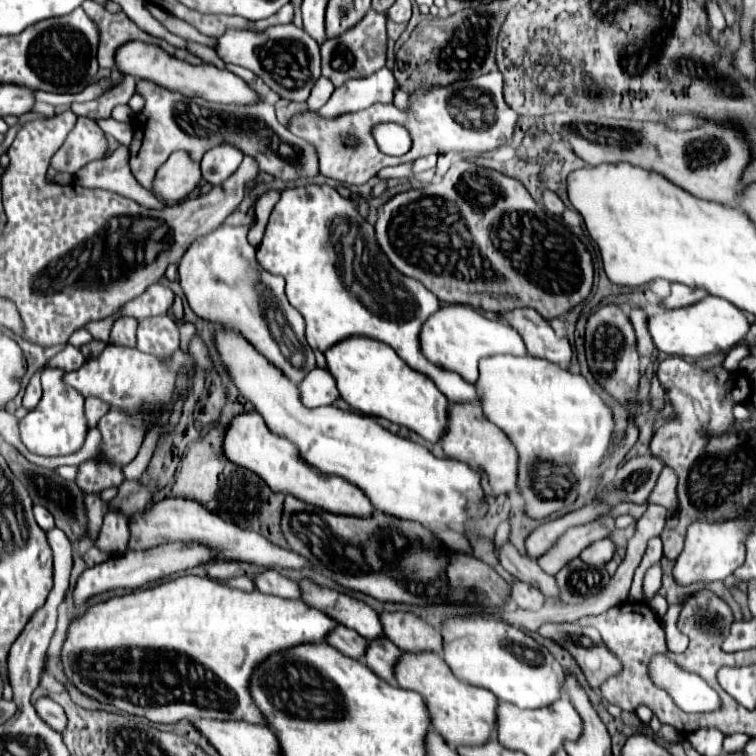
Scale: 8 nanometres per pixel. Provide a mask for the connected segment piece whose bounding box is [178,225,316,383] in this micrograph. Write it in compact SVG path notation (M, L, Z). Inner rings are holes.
M220 225L214 231L210 231L208 235L198 237L188 247L188 251L184 253L184 257L178 263L180 285L184 289L184 295L192 307L192 311L198 317L234 329L240 337L244 337L250 345L254 345L254 349L258 353L262 353L272 365L276 365L292 383L300 383L302 377L306 375L306 371L312 369L316 363L314 351L307 342L304 343L305 321L302 315L288 303L284 292L284 279L274 277L260 267L260 263L256 259L256 249L248 243L246 235L248 235L248 227ZM262 289L268 289L278 299L278 305L284 311L288 321L292 315L292 331L298 335L298 339L302 341L302 345L306 349L306 363L302 369L292 367L288 363L288 359L280 353L278 343L272 339L272 335L268 331L268 323L262 317L262 301L260 301Z

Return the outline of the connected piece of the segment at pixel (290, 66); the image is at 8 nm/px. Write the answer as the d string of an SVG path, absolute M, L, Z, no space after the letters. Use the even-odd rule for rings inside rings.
M274 25L266 31L228 29L216 37L216 53L224 63L236 63L254 71L280 97L290 101L306 101L320 77L320 45L296 25Z

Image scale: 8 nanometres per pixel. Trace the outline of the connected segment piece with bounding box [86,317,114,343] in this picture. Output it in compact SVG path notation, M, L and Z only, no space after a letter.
M108 317L108 319L98 321L98 323L88 323L88 325L86 325L86 329L92 333L92 337L94 337L94 339L108 343L108 341L106 341L106 335L110 333L112 323L114 323L114 317Z

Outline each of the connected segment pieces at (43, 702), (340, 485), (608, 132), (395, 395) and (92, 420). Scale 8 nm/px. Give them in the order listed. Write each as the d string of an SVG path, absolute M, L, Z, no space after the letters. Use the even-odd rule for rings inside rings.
M40 697L34 703L34 707L36 707L36 713L40 715L40 719L44 723L48 723L54 731L62 731L62 727L66 727L66 713L64 713L64 709L58 703L54 703L50 697Z
M248 411L234 417L224 439L224 453L232 463L238 463L240 467L250 469L256 475L262 475L262 479L266 479L266 483L274 491L292 493L294 497L310 505L316 505L324 511L330 511L334 515L368 519L376 511L360 487L354 487L352 483L342 481L336 475L326 475L316 467L306 465L306 461L298 455L298 447L294 447L288 439L282 439L280 435L274 435L270 429L266 429L266 423L262 415L258 415L258 411Z
M682 113L650 123L580 115L576 123L570 123L564 137L570 141L576 155L590 167L602 163L632 163L664 175L698 199L718 201L730 207L740 203L742 189L746 187L742 183L742 173L752 163L752 143L746 137L744 125L734 117L710 119L698 113Z
M346 339L338 347L330 347L324 353L328 361L328 371L336 379L340 397L354 409L370 417L382 417L392 423L404 425L410 431L416 431L430 443L440 443L442 433L448 423L448 399L438 391L432 379L406 367L386 343L372 339Z
M88 397L86 403L84 403L84 413L86 413L86 421L88 421L88 427L94 429L98 425L98 419L108 413L108 405L96 397Z

